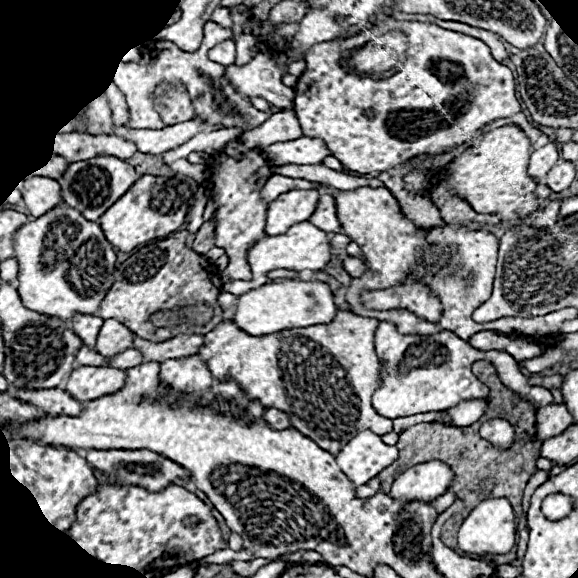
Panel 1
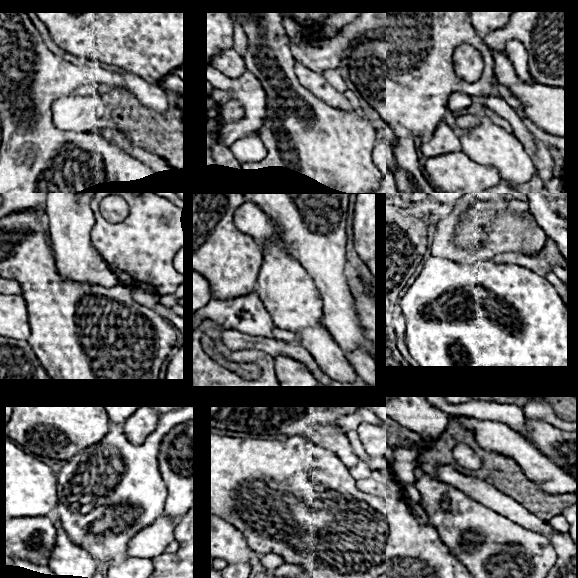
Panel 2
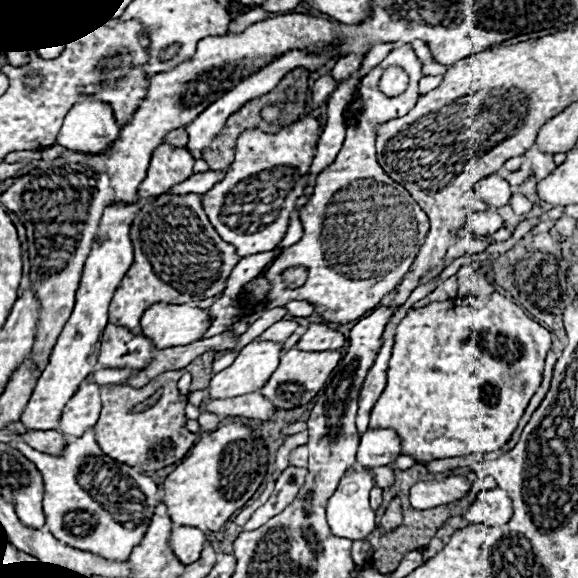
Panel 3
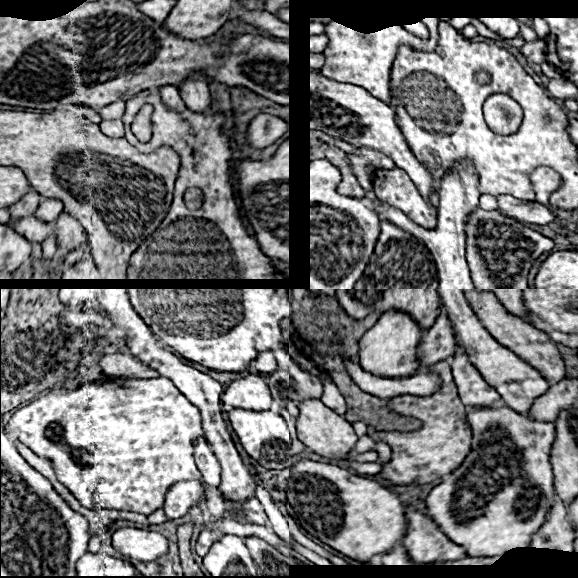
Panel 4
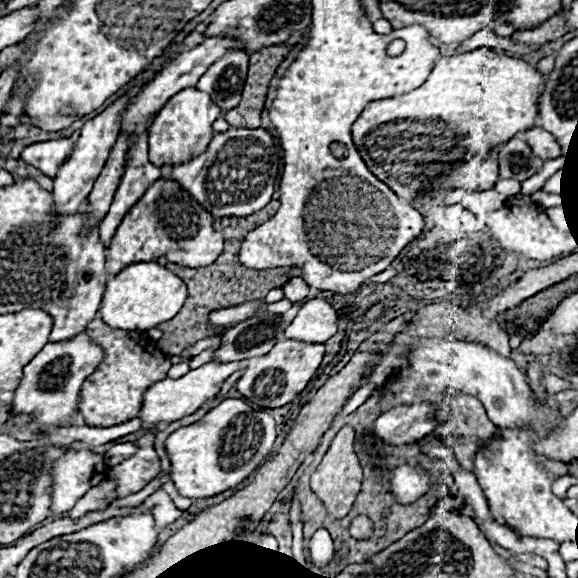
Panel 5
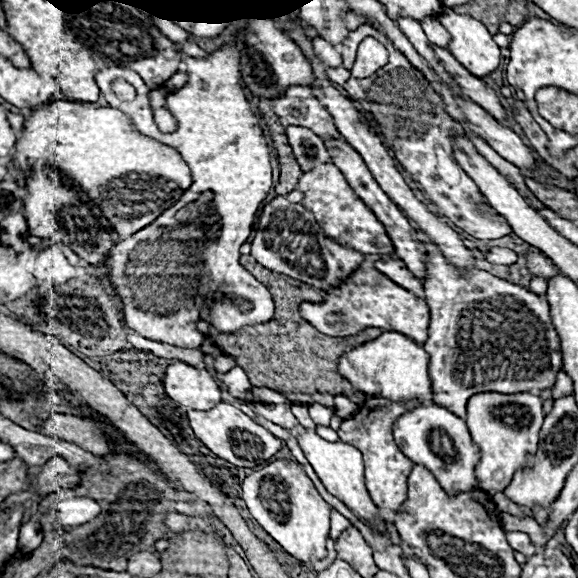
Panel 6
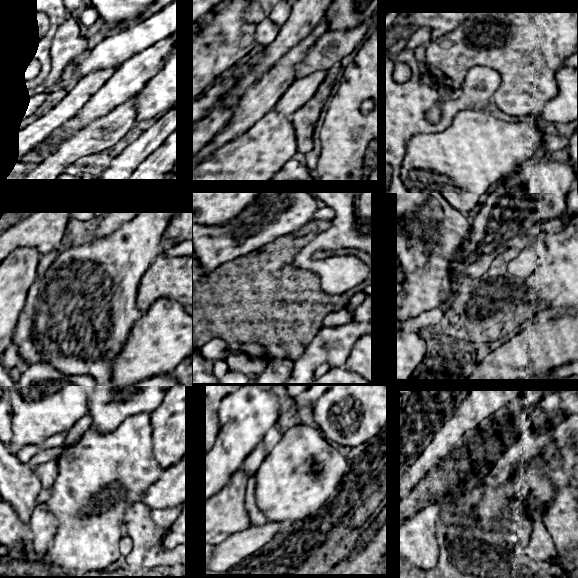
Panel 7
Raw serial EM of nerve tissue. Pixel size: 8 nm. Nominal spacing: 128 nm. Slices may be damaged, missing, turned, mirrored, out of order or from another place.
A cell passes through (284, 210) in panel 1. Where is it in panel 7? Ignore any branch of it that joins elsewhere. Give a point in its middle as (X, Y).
(378, 395)

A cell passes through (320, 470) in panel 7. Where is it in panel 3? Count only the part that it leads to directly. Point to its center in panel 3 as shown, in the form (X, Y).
(226, 466)

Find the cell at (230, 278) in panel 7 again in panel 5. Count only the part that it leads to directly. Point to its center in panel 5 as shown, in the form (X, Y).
(224, 283)

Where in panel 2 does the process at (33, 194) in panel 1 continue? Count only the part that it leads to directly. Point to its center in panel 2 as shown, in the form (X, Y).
(75, 568)

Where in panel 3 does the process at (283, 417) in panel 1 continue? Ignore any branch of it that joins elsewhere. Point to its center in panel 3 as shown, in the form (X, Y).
(74, 357)

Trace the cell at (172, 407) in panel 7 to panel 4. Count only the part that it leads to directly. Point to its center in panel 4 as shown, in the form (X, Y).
(425, 455)

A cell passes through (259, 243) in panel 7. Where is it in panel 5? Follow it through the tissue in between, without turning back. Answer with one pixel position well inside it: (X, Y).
(246, 164)

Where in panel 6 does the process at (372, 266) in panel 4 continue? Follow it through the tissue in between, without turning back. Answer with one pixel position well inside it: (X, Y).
(371, 300)

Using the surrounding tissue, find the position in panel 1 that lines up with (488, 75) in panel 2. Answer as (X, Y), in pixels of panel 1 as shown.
(342, 296)

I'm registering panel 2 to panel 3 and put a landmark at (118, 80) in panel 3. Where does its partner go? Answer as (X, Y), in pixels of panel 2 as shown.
(45, 221)

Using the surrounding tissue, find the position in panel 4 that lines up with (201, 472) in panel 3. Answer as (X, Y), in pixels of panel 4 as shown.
(369, 506)

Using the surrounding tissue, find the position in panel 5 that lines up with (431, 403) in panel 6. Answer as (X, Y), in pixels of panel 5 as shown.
(85, 325)

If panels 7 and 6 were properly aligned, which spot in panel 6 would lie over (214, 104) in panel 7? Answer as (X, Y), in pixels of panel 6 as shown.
(380, 154)

